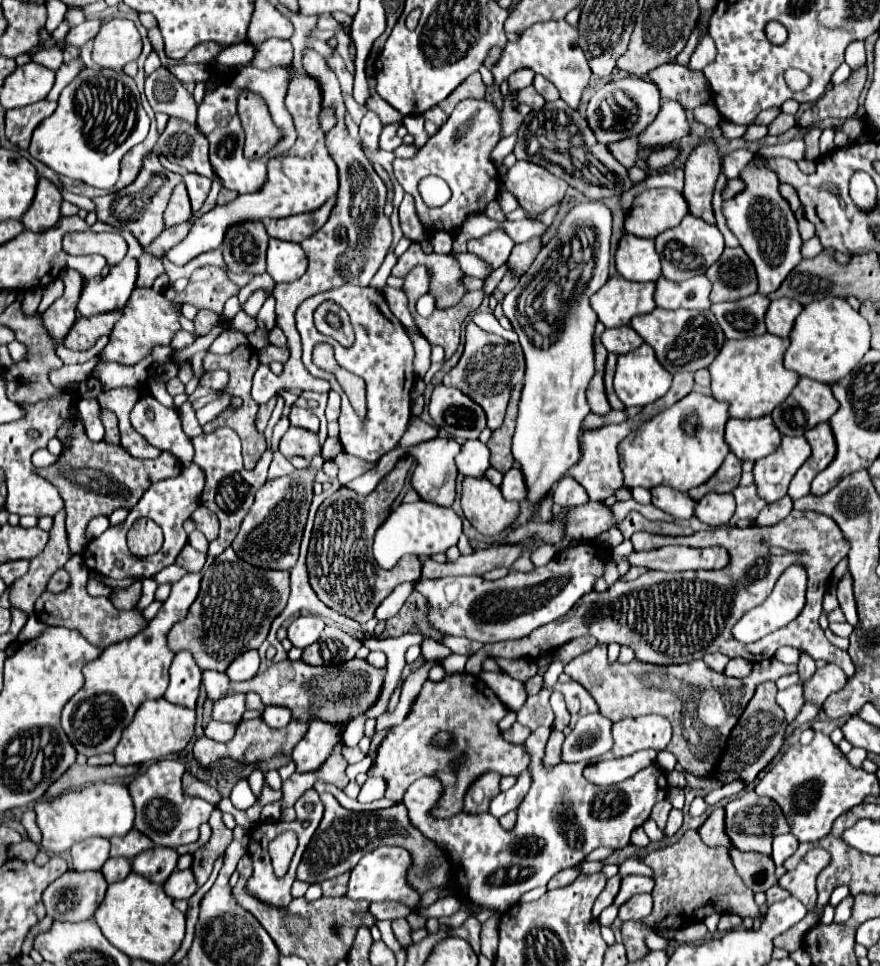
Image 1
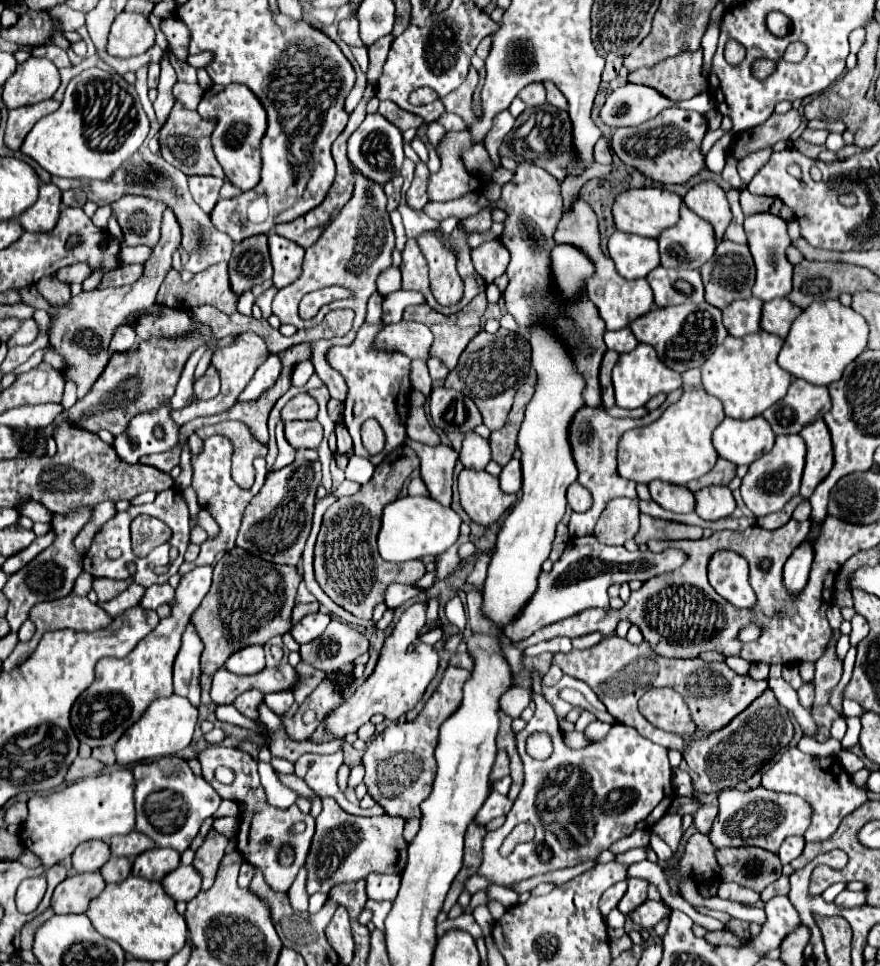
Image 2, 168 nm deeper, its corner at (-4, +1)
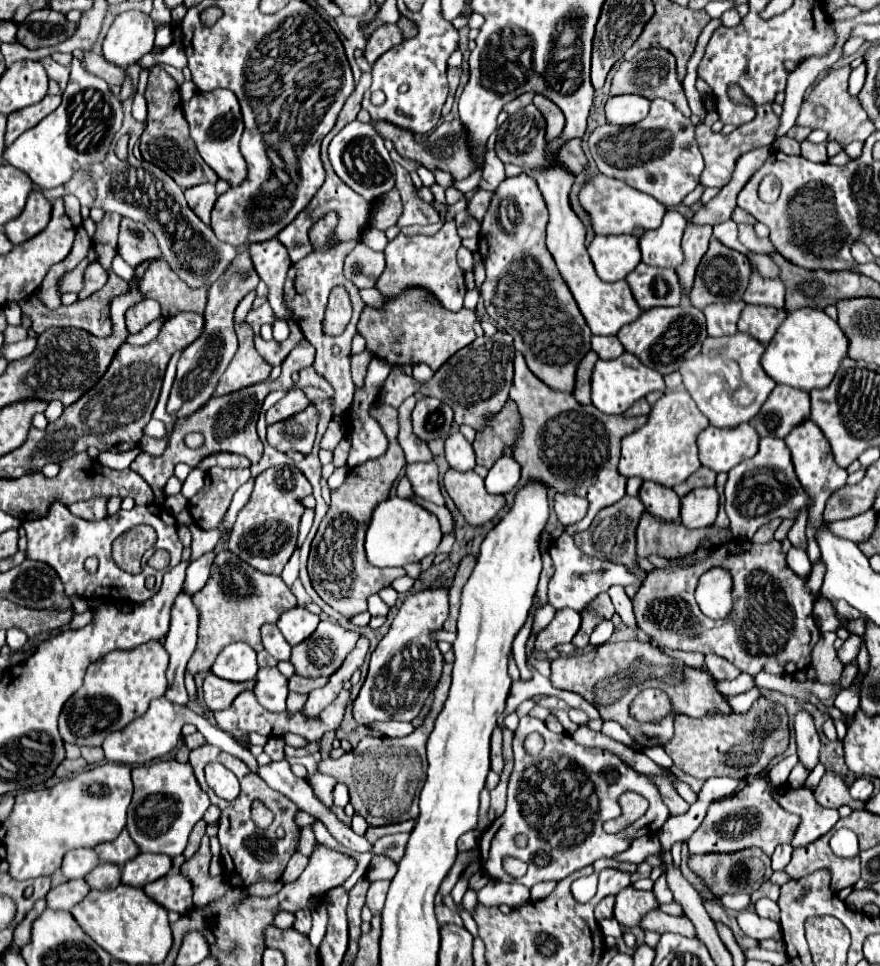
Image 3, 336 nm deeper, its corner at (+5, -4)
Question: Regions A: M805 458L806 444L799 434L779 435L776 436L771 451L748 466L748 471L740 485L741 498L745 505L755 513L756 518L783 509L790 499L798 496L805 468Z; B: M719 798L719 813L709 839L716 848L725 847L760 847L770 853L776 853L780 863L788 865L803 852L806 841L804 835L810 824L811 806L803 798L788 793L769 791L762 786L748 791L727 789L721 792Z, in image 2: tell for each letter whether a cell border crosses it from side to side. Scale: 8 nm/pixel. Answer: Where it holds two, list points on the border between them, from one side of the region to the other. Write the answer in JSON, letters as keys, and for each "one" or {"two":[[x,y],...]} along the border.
{"A":"one","B":{"two":[[801,836],[788,836],[778,846],[776,854]]}}

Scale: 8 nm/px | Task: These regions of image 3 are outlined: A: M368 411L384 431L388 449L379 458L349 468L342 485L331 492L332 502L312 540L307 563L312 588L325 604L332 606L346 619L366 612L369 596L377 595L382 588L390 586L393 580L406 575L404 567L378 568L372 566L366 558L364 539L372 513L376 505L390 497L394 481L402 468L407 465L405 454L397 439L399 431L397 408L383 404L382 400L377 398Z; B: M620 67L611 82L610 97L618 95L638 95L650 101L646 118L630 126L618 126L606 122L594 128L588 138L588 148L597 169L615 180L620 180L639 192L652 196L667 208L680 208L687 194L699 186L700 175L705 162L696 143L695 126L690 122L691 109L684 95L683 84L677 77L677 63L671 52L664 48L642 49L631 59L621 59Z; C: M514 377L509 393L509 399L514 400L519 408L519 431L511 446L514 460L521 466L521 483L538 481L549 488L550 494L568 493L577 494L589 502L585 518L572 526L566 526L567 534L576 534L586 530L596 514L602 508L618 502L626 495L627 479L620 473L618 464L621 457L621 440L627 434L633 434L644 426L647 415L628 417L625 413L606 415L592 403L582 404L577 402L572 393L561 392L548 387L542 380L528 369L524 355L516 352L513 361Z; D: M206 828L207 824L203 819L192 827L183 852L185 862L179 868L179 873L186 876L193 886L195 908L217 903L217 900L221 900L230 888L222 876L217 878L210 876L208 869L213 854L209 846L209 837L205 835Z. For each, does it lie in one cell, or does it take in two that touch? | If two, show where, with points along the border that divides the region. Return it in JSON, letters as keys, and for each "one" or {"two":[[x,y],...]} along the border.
{"A":"one","B":{"two":[[650,101],[654,97],[667,99],[688,118]]},"C":"one","D":{"two":[[205,835],[200,840],[199,847],[191,856],[185,859]]}}

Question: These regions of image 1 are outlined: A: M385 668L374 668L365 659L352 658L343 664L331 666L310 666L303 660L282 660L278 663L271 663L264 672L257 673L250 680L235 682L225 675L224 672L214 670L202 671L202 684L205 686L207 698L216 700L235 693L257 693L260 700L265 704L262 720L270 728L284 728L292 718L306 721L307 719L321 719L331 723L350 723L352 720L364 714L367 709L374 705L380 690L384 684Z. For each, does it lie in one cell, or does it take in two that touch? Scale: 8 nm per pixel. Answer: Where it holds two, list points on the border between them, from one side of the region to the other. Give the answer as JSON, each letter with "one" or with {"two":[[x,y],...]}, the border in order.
{"A":{"two":[[265,705],[284,706],[290,711],[292,717]]}}

